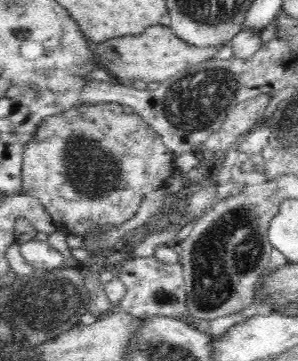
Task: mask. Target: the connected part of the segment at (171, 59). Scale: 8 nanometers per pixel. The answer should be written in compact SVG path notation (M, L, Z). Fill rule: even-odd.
M149 26L139 36L121 36L121 38L111 38L107 42L97 44L95 54L99 56L103 69L115 74L119 81L130 83L135 80L144 80L148 83L160 83L187 67L212 59L221 47L222 45L199 48L183 42L167 26Z

